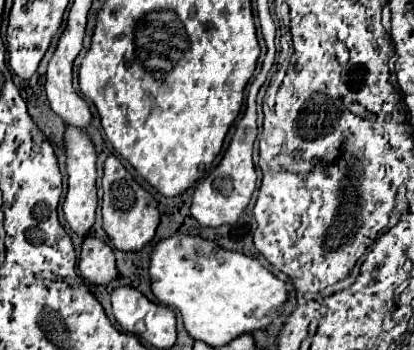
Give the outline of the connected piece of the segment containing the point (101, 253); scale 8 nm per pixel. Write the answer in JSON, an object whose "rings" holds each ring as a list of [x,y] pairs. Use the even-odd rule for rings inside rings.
{"rings":[[[85,237],[81,247],[79,273],[93,285],[107,285],[113,281],[117,277],[117,267],[111,247],[97,237]]]}

